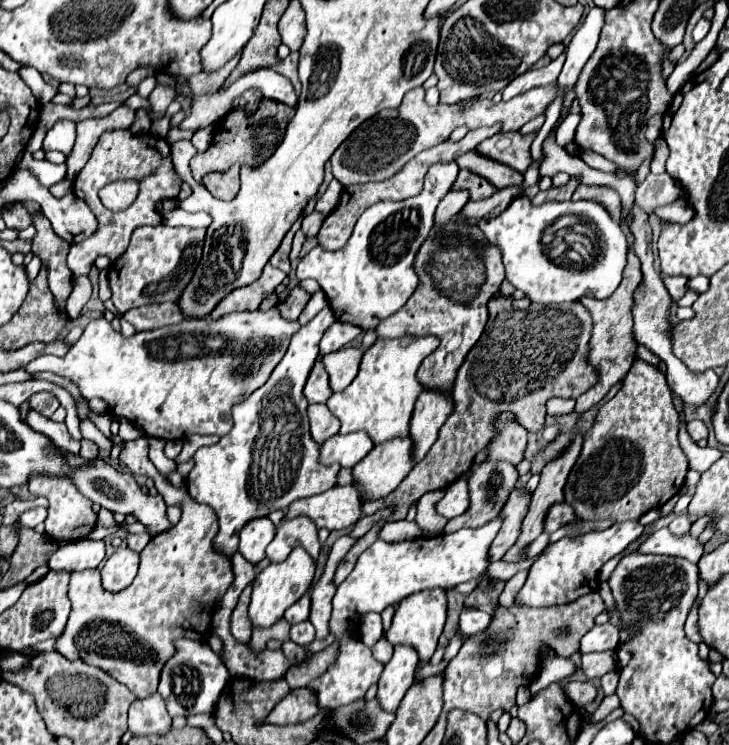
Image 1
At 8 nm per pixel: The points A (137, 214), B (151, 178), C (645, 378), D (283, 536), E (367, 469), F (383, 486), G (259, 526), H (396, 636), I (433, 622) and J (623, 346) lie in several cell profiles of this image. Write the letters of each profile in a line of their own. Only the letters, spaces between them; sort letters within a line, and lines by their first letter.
A B
C
D
E F
G
H I
J

